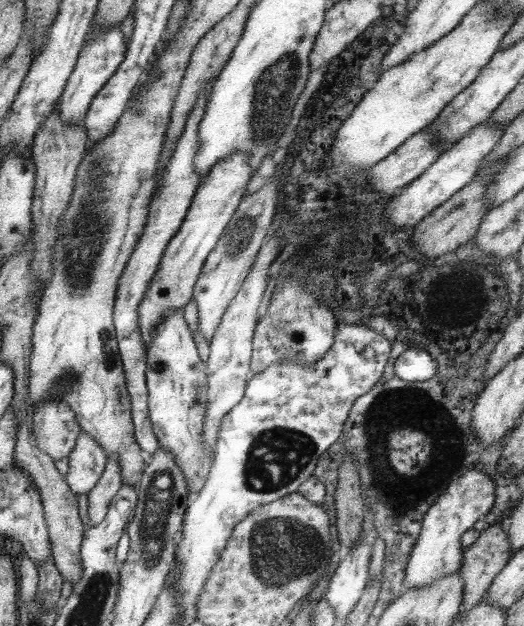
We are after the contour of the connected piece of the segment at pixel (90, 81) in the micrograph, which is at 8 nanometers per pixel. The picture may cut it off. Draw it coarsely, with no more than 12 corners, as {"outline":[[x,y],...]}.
{"outline":[[121,24],[86,41],[61,97],[79,124],[126,58]]}

